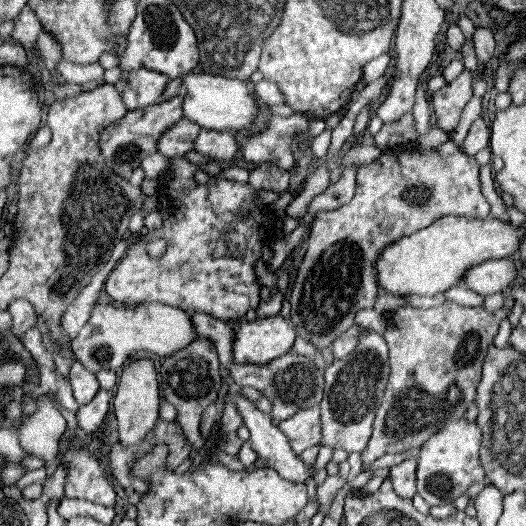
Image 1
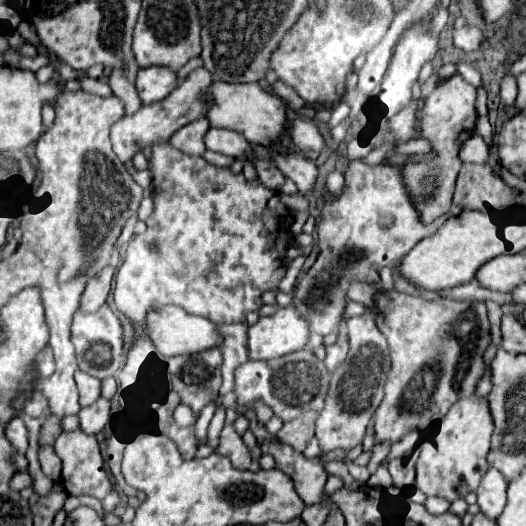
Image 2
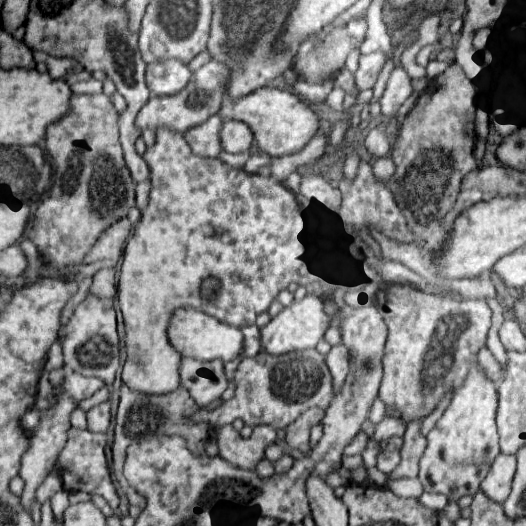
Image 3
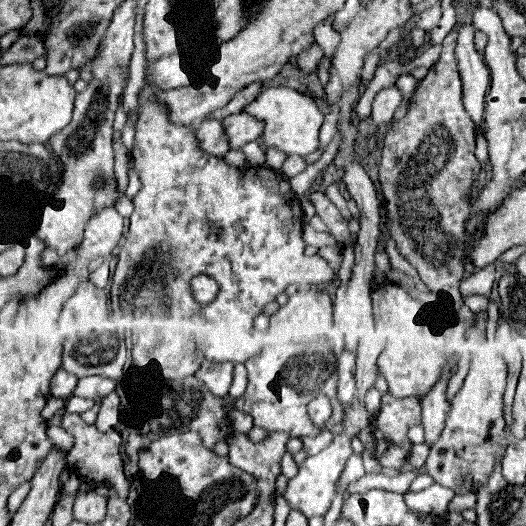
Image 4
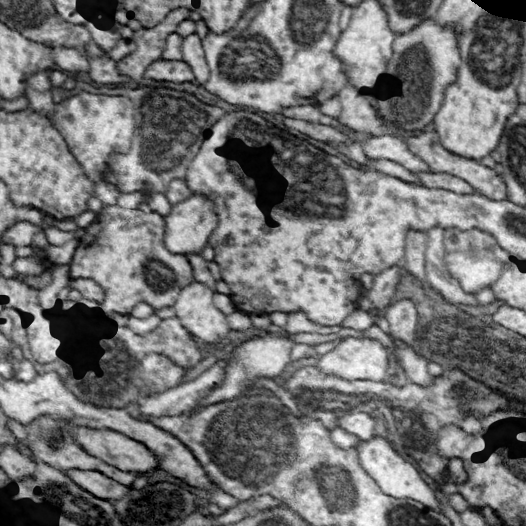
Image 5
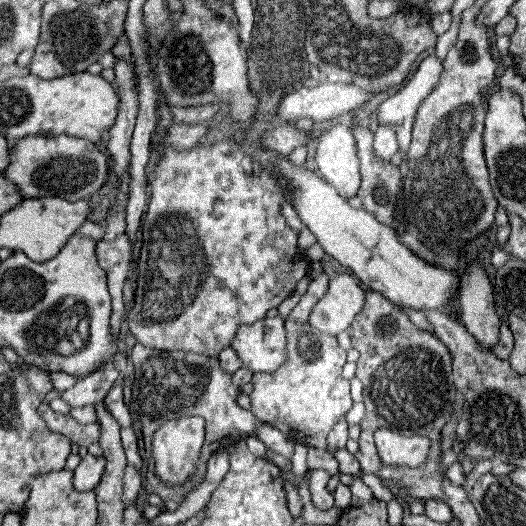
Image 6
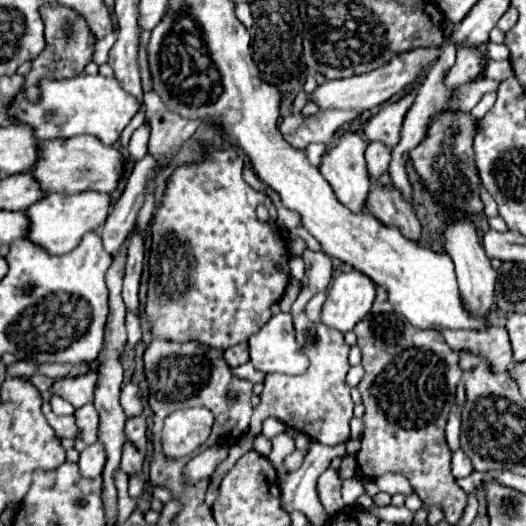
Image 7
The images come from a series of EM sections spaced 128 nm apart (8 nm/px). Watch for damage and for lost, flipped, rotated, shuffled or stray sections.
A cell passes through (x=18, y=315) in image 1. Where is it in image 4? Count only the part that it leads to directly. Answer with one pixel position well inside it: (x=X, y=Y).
(x=6, y=384)

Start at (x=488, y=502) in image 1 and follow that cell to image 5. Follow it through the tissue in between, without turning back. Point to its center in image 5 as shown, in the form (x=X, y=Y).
(x=17, y=465)

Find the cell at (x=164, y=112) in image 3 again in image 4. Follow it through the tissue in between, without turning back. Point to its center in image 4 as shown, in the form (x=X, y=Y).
(x=285, y=30)

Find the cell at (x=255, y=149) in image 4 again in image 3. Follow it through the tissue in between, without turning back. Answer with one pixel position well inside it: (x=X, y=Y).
(x=233, y=161)

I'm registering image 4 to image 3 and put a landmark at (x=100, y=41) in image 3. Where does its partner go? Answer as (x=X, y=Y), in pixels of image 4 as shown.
(x=92, y=41)

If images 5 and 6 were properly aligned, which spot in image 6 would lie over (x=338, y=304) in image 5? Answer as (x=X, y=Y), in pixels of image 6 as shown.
(x=280, y=179)

